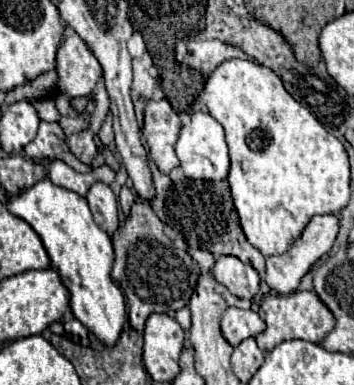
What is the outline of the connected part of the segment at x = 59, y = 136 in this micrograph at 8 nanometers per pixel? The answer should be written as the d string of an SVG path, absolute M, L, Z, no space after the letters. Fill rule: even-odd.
M40 121L38 127L38 135L34 141L30 141L24 147L24 153L32 159L62 159L66 161L74 171L78 173L90 173L92 167L84 165L82 161L78 161L68 147L64 145L64 131L60 129L58 123L48 123L48 121Z

